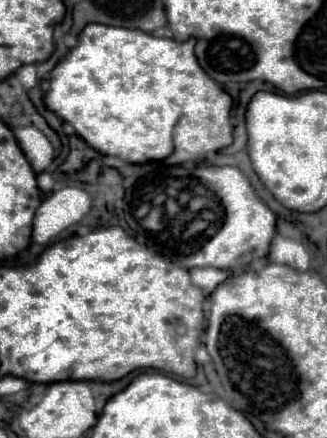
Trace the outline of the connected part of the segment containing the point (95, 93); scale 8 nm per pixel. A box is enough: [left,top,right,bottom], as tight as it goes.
[43,23,233,165]

